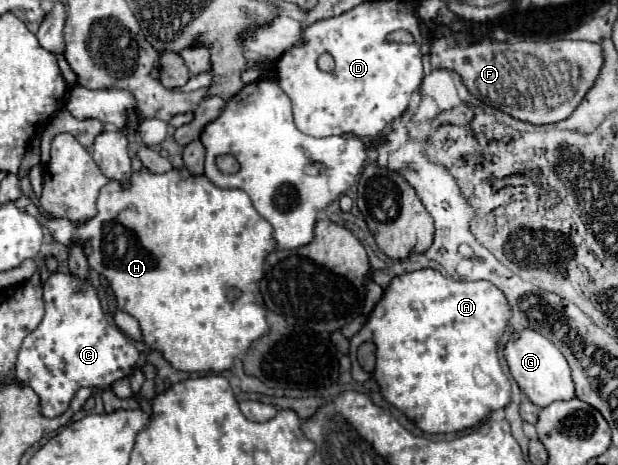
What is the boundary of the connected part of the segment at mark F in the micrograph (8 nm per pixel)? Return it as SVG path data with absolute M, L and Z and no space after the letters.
M440 25L438 37L430 47L430 63L434 69L456 71L468 91L486 105L520 121L546 125L566 119L582 101L582 95L586 95L600 73L602 49L588 41L522 41L506 45L484 39L482 43L470 45L466 33L454 35L446 25Z

